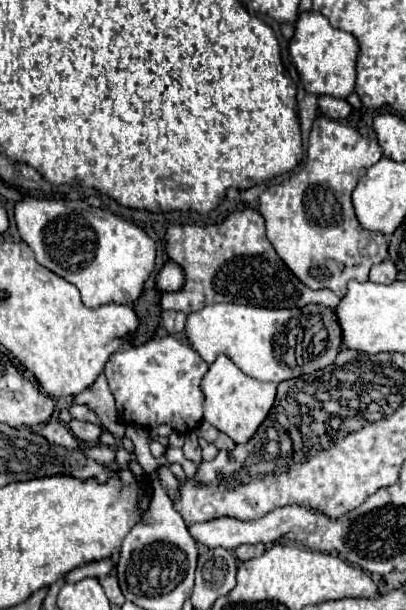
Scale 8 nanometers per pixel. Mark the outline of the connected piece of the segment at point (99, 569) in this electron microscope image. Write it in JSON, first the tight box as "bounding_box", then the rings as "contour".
{"bounding_box":[65,559,113,581],"contour":[[[99,559],[99,561],[91,561],[87,565],[81,565],[73,571],[69,571],[65,575],[65,581],[79,581],[85,577],[103,577],[113,569],[113,561],[111,559]]]}

